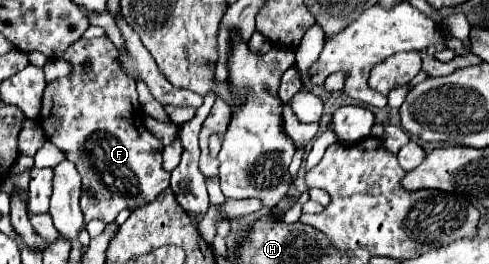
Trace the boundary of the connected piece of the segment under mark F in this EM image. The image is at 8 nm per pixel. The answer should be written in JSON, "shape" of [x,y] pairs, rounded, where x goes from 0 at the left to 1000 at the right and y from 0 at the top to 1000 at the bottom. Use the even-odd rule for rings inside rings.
{"shape":[[[204,136],[192,152],[164,144],[135,189],[135,205],[151,265],[143,273],[143,288],[94,318],[78,470],[110,553],[119,553],[123,568],[143,568],[135,576],[139,606],[147,606],[160,652],[168,659],[168,697],[184,712],[184,727],[192,727],[192,750],[176,750],[176,742],[164,750],[164,780],[168,780],[176,841],[192,826],[229,841],[245,795],[254,788],[274,795],[278,773],[294,780],[299,765],[315,758],[319,735],[344,712],[348,652],[331,636],[331,561],[335,553],[319,515],[311,515],[299,492],[290,462],[290,432],[286,432],[290,402],[282,386],[278,311],[241,258],[241,189],[221,136]],[[176,227],[188,235],[188,265],[180,280],[168,280],[168,235]]]}

